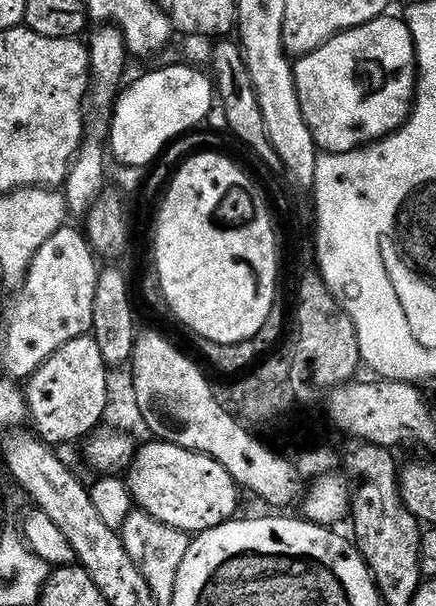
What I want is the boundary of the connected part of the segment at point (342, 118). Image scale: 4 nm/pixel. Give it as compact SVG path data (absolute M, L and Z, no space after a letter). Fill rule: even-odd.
M384 16L374 18L369 24L358 26L352 30L344 30L342 34L337 34L329 41L320 46L313 54L300 57L294 63L295 86L299 91L300 104L303 107L303 113L306 115L307 126L314 131L315 144L320 151L329 154L350 154L353 150L366 148L384 138L389 134L395 133L404 122L407 121L413 110L413 99L417 94L417 63L415 60L415 41L411 35L411 30L407 27L406 21L402 17L391 18ZM319 110L328 118L328 122L319 122Z

